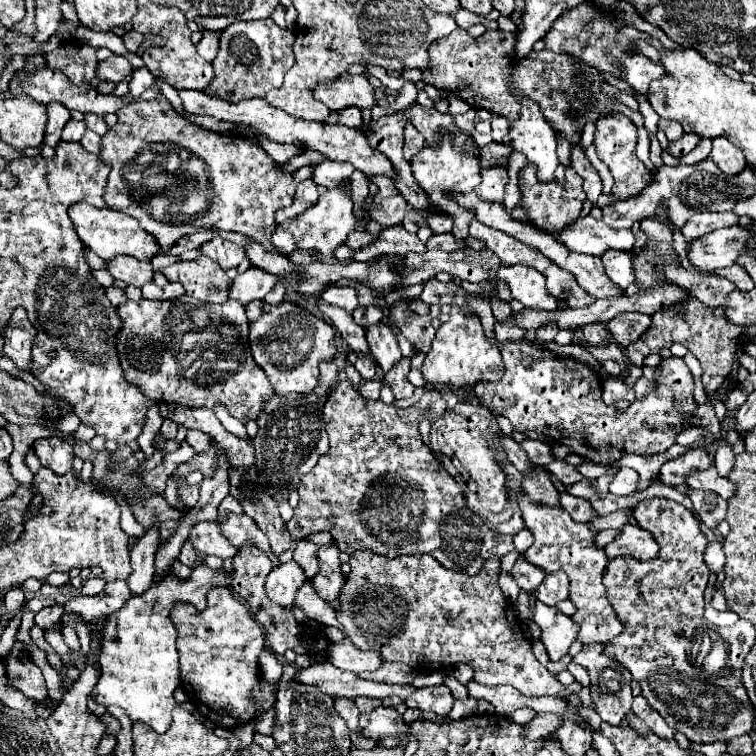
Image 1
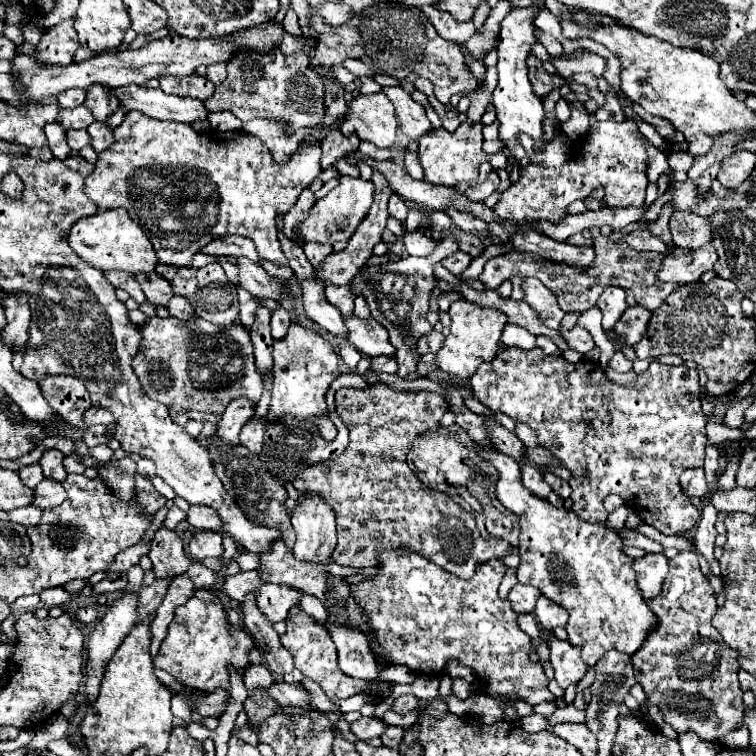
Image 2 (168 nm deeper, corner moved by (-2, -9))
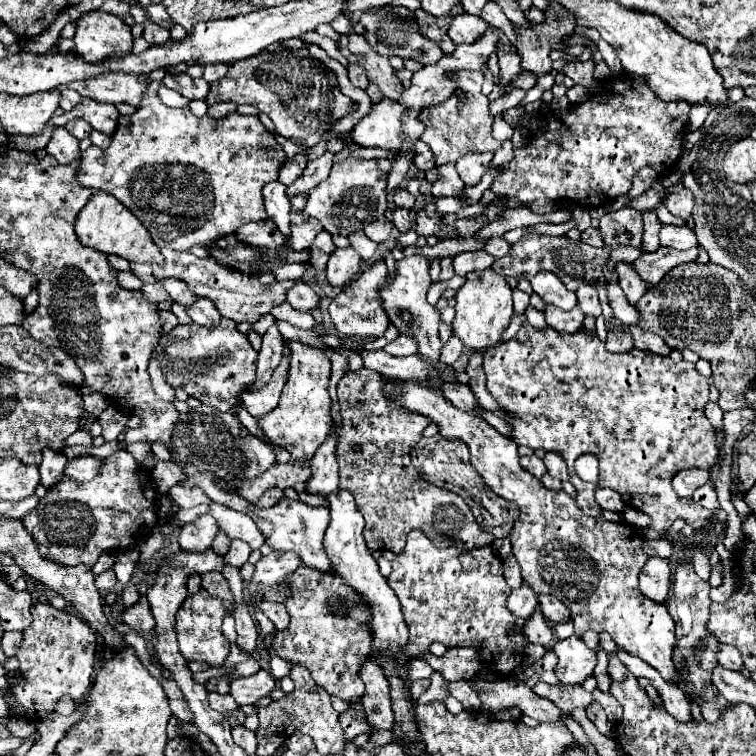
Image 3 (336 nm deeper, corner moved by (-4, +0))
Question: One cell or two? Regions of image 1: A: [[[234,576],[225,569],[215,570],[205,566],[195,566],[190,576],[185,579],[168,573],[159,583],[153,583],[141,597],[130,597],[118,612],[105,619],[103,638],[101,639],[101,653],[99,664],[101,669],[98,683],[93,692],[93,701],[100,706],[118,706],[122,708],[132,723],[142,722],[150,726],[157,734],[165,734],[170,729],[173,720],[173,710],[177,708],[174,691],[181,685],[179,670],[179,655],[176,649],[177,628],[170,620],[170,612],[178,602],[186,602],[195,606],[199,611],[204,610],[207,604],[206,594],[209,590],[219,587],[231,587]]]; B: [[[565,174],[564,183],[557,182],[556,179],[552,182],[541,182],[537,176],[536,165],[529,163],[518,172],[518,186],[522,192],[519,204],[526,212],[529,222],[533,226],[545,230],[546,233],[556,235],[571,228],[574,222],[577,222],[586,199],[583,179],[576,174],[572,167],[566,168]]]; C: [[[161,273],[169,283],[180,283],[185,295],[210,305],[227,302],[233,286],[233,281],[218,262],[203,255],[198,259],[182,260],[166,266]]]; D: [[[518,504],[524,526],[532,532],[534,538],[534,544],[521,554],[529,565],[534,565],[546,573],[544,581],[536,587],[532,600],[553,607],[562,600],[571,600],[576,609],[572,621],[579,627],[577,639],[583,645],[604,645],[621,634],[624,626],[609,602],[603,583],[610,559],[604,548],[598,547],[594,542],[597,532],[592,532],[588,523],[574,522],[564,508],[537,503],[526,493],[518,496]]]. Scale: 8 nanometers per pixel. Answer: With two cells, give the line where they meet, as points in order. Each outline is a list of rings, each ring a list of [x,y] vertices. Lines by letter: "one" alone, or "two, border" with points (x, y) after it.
A: one
B: one
C: one
D: two, border (546, 574), (560, 570), (567, 575), (569, 598)

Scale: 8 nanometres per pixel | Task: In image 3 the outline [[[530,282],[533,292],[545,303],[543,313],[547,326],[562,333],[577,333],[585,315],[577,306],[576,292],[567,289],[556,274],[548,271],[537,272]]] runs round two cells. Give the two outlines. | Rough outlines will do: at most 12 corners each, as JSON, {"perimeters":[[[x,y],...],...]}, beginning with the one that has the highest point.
{"perimeters":[[[537,272],[530,282],[545,305],[567,311],[577,306],[576,292],[556,274]],[[545,305],[547,326],[567,334],[577,333],[585,320],[579,306],[567,311]]]}

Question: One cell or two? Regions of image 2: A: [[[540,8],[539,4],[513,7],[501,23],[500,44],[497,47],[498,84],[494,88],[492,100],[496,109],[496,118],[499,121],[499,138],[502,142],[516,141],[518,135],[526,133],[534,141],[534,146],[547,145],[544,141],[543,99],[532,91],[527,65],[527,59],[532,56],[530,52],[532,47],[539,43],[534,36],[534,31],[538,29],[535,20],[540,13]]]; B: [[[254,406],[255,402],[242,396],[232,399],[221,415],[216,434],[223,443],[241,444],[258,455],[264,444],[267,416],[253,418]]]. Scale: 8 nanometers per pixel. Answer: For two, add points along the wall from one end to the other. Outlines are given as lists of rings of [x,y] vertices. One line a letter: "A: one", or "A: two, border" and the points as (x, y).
A: one
B: two, border (252, 417), (239, 430), (239, 443)

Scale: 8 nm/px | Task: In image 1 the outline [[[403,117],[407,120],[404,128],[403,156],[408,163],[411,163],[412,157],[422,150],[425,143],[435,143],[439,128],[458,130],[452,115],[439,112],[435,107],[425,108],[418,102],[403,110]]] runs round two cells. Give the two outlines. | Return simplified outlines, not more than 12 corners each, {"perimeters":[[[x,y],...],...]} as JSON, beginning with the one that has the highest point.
{"perimeters":[[[418,102],[403,110],[407,123],[433,145],[438,130],[458,130],[449,113]],[[410,123],[404,128],[403,156],[408,163],[425,146]]]}

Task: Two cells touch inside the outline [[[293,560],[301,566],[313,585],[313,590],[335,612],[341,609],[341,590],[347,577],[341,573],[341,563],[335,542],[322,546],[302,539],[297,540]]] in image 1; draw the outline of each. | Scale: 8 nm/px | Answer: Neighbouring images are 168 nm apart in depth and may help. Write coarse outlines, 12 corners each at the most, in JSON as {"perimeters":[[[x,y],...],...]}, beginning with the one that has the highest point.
{"perimeters":[[[297,540],[293,560],[307,578],[319,570],[320,545]],[[335,542],[318,552],[313,590],[335,612],[347,577]]]}

